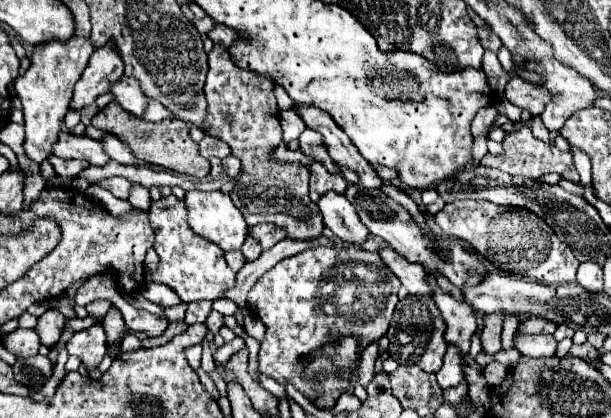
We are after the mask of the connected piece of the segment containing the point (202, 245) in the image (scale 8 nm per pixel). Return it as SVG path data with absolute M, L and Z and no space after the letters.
M174 195L152 201L148 217L150 217L152 229L156 233L154 249L160 257L158 271L148 275L148 281L156 281L156 283L164 283L164 285L172 287L184 303L200 301L200 299L214 301L214 299L224 297L226 291L234 289L236 273L226 265L224 251L220 247L216 247L214 243L198 237L190 229L188 221L186 221L184 201L176 199Z

